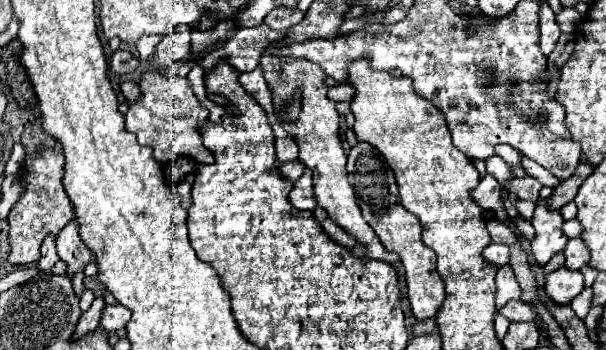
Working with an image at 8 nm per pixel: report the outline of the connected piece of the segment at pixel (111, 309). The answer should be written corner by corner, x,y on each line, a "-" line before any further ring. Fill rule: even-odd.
113,304
113,306
105,306
103,308
103,312
101,312
101,328
105,330
105,332
115,332
115,330
119,330
119,328
125,328
125,324
129,322
129,316
131,316
131,312
125,308
125,306
121,306
121,304

